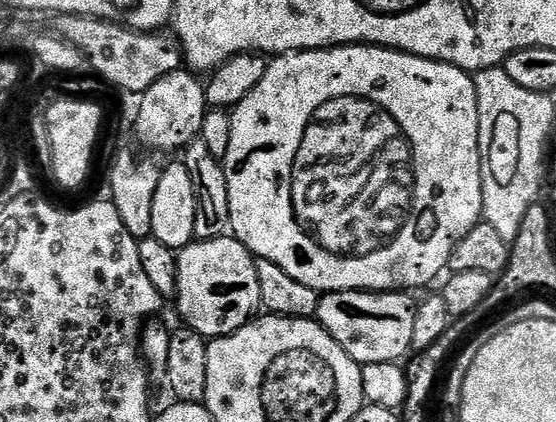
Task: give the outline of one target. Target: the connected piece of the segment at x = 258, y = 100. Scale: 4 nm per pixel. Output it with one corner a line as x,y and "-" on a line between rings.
352,45
349,47
329,47
322,51
290,51
287,55
276,55
268,62
265,77
241,100
231,111
231,136
229,153
222,159
225,181
229,185
229,217
231,218
231,235
241,240
256,260
273,261
273,265
285,269
293,281
309,285
309,289
326,293
329,291
374,291
376,293
407,293
410,287
423,287
431,283
444,270
448,270
453,249
483,219
483,158
479,152
479,106
475,92
475,80
460,67
454,67
441,61
410,55
404,51
393,51
389,47
372,47
370,45

